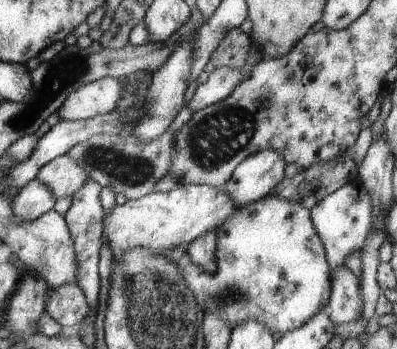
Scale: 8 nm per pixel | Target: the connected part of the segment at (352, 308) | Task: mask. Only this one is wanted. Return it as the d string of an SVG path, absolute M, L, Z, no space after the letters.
M336 267L332 294L328 306L330 318L338 324L348 324L359 320L363 298L361 297L360 279L348 267Z

